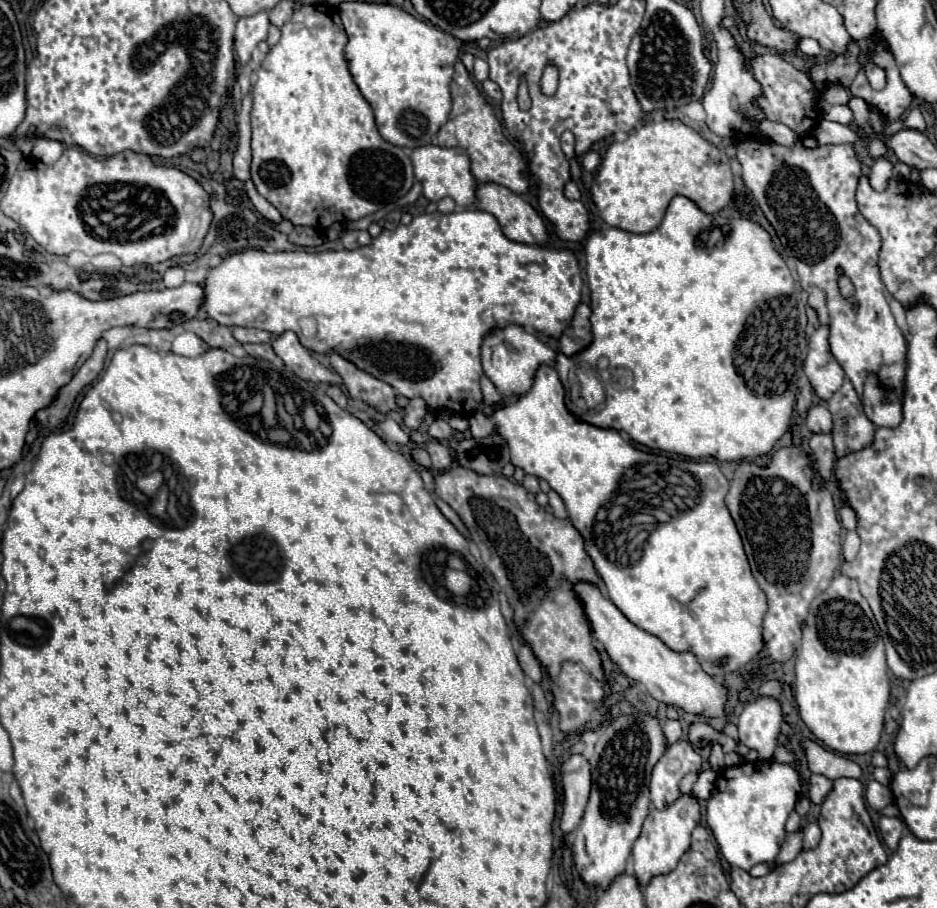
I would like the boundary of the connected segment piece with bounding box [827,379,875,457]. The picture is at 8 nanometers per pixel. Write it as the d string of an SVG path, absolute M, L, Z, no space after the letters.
M849 379L841 385L841 389L831 397L829 411L833 415L833 439L835 453L843 457L851 451L863 449L873 441L875 425L865 417L861 401Z

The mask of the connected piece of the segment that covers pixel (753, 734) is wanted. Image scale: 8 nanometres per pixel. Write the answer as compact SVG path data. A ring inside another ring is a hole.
M775 697L751 699L737 721L739 741L749 749L757 749L759 759L767 761L773 755L781 721L783 711Z

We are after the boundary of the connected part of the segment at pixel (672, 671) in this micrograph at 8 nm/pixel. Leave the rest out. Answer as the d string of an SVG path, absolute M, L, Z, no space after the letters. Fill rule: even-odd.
M579 581L573 585L577 599L583 603L585 617L589 621L593 639L601 641L611 661L633 681L645 685L649 695L661 703L669 703L687 713L703 713L705 717L723 715L727 691L713 677L703 673L693 653L677 653L669 649L659 637L633 625L593 583Z

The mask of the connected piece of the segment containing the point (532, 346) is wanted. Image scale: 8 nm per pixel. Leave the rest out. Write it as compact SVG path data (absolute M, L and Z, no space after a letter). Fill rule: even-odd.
M505 325L505 327L495 327L485 335L481 343L481 361L483 361L485 375L493 381L493 385L505 397L513 397L529 391L535 369L541 363L555 365L555 351L543 345L535 335L527 333L521 325Z

